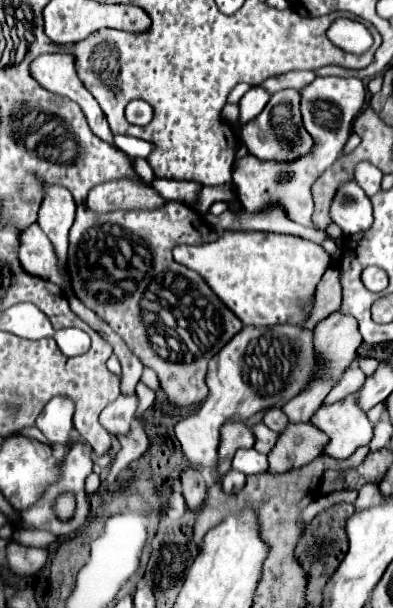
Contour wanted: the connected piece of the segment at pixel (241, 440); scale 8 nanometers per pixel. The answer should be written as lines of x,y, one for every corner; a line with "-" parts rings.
228,420
222,428
220,428
220,460
218,460
218,468
216,468
216,476
222,476
224,472
230,470
234,452
240,446
254,446
252,442
252,430
242,422
242,420

